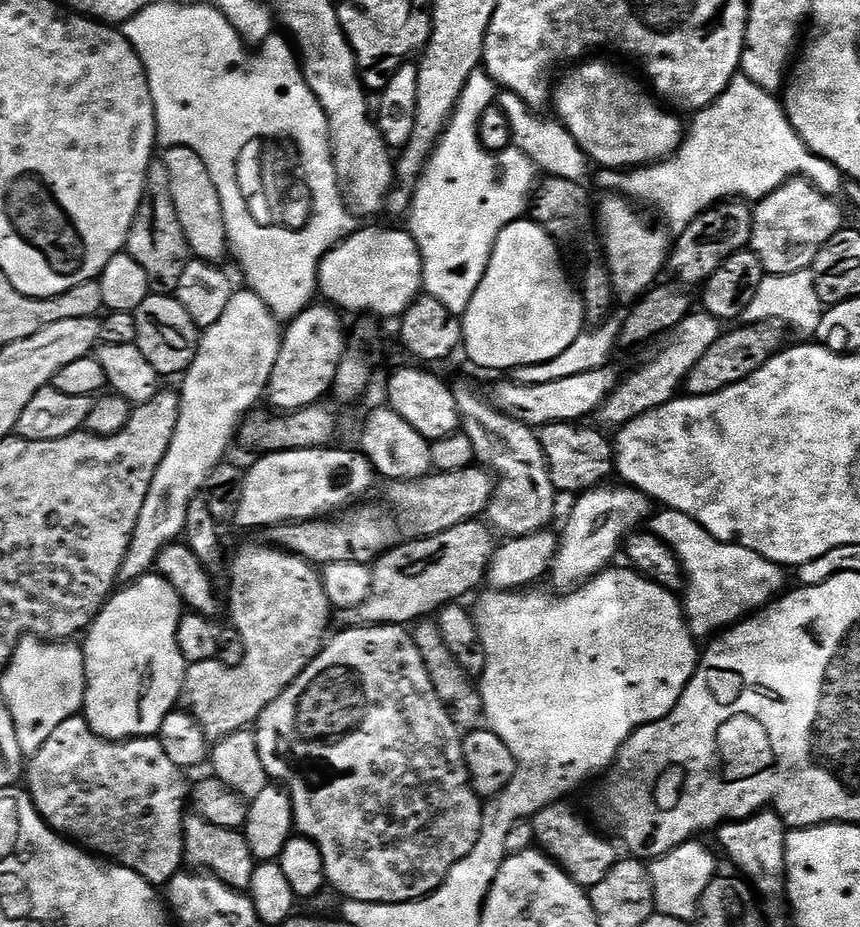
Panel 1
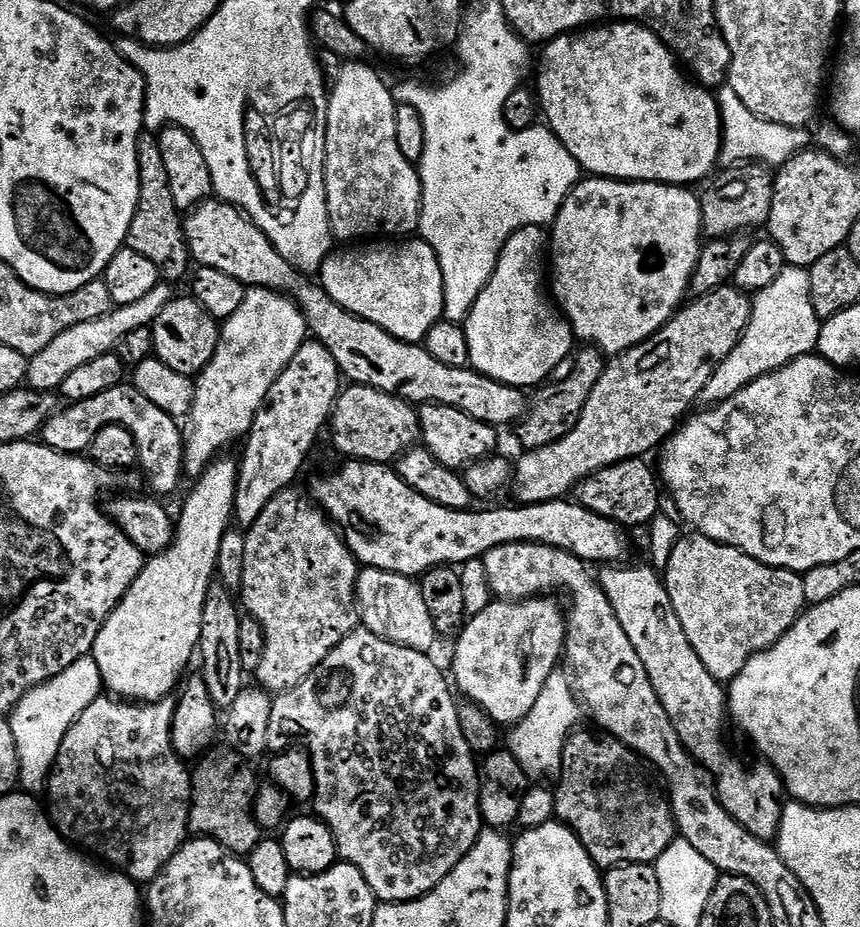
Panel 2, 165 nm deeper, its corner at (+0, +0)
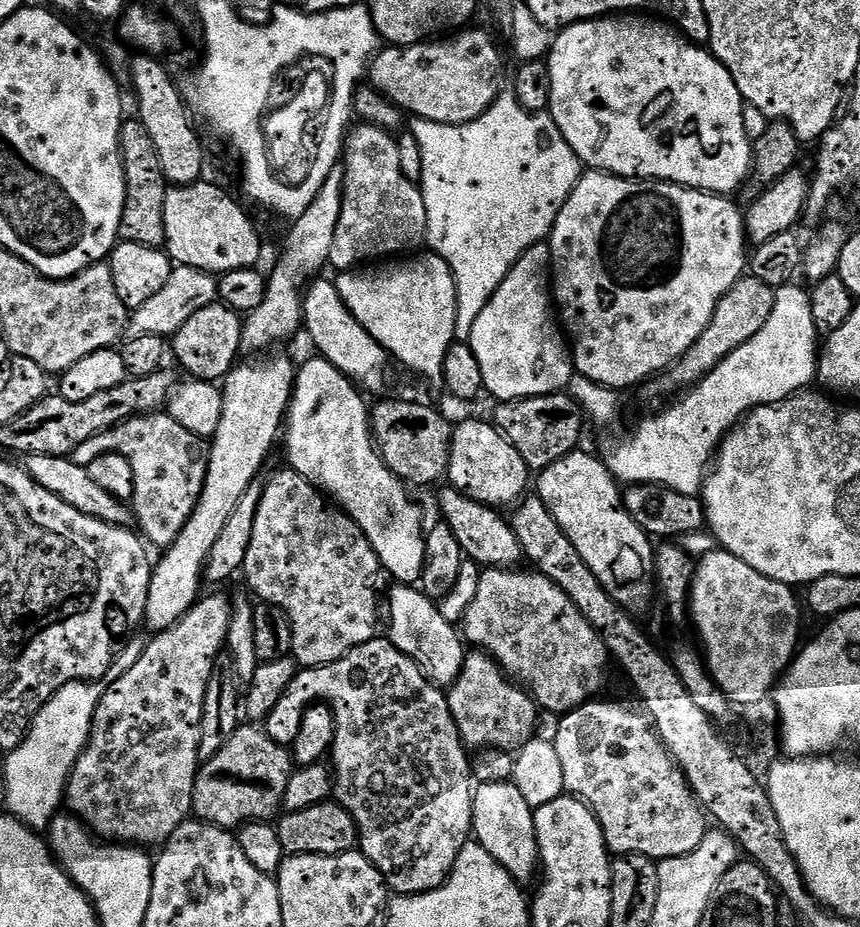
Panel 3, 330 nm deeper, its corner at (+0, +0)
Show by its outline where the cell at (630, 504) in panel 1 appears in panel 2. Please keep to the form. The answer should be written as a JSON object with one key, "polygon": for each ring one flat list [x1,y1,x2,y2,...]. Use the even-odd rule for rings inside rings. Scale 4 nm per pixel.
{"polygon":[[533,598,531,600,493,599,492,603,482,610,482,614,471,617,460,628,455,637,456,649,452,652,451,679,454,688,467,703,477,704,490,718,501,726,519,723,534,710,534,702,538,702,538,694,542,694,542,686,546,686,546,678,557,671,559,662,564,656,564,640,568,637,568,621,563,607,555,604,552,598]]}

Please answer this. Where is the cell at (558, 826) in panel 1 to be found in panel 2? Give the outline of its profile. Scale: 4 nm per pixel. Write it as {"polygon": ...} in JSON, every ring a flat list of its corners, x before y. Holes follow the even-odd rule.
{"polygon":[[603,730,580,731,573,731,564,743,562,770,554,785,555,819,565,824,576,835,578,842,586,846,586,854,590,854,590,858,601,870,617,868,623,864,655,865,666,846,678,839,671,803,648,785,643,770,636,768,636,753,631,752,622,741]]}

